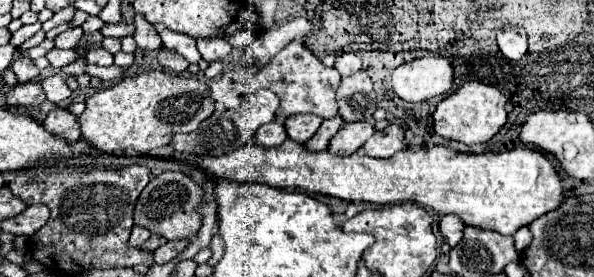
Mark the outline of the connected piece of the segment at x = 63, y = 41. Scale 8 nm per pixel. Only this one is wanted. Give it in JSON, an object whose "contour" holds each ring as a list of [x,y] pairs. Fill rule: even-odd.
{"contour":[[[81,27],[69,28],[54,39],[54,46],[60,49],[74,49],[83,34]]]}

